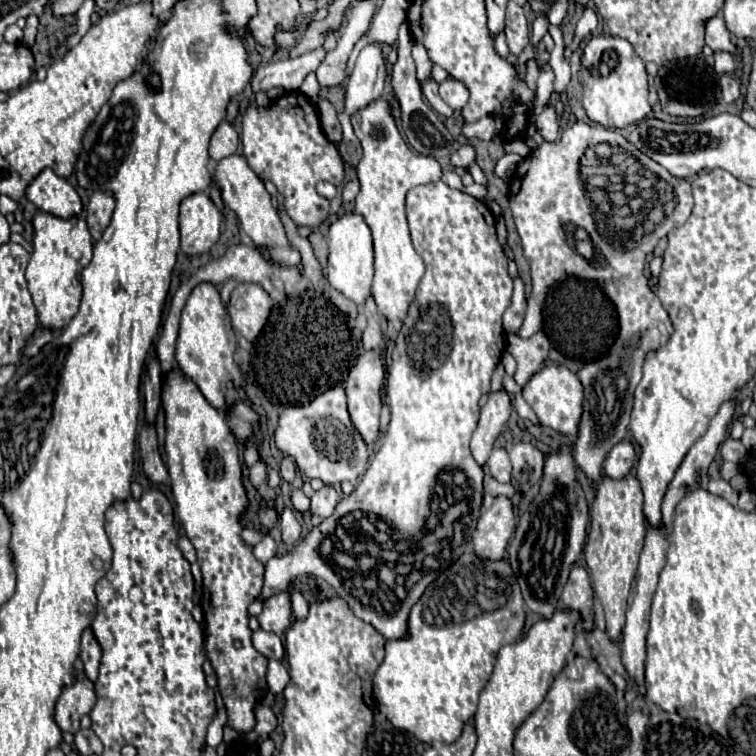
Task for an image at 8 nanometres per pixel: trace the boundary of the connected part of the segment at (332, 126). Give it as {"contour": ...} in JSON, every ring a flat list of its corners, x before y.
{"contour":[[320,100,320,102,316,104,316,110,318,110,320,122,322,122,324,134,328,136,328,140,330,140,330,142,338,144,338,142,342,140,342,128,340,128,338,114,336,114,334,106,332,106,328,100]]}

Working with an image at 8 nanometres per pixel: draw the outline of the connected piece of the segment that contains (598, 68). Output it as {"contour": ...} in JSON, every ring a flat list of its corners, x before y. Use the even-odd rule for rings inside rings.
{"contour":[[590,38,584,46,580,82,584,88,584,110,588,118,606,128,626,128,646,118,652,110,648,104,648,76,644,62,624,38]]}

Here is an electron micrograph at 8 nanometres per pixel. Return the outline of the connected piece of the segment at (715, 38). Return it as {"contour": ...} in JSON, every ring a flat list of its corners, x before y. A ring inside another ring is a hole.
{"contour":[[718,14,706,22,706,44,714,52,728,52,732,56,736,54,736,46,730,40,730,32,726,30,722,14]]}

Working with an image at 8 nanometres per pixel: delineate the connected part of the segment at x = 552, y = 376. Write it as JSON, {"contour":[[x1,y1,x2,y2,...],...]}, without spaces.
{"contour":[[556,364,544,366,522,388,522,396,532,406,532,410,536,412,542,426,548,426,564,436,576,436,578,424,580,424,582,402,584,402,584,386,580,384,580,380,574,372,570,372,564,366,556,366]]}

